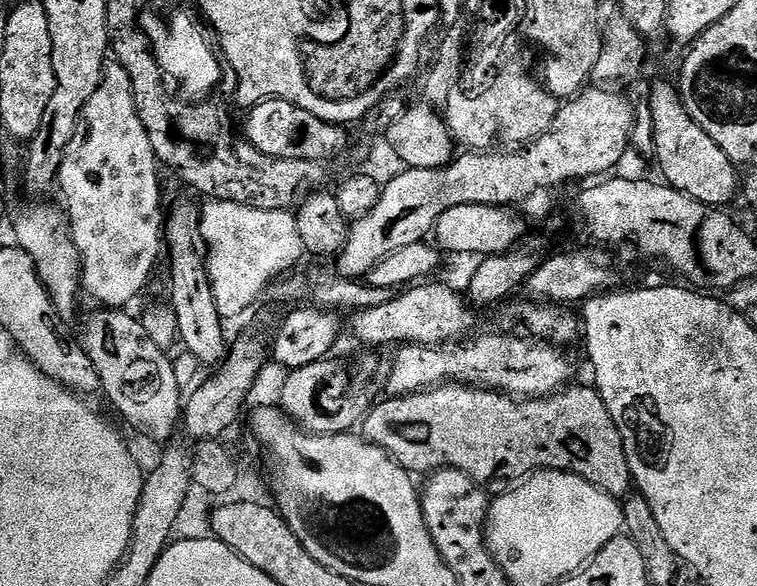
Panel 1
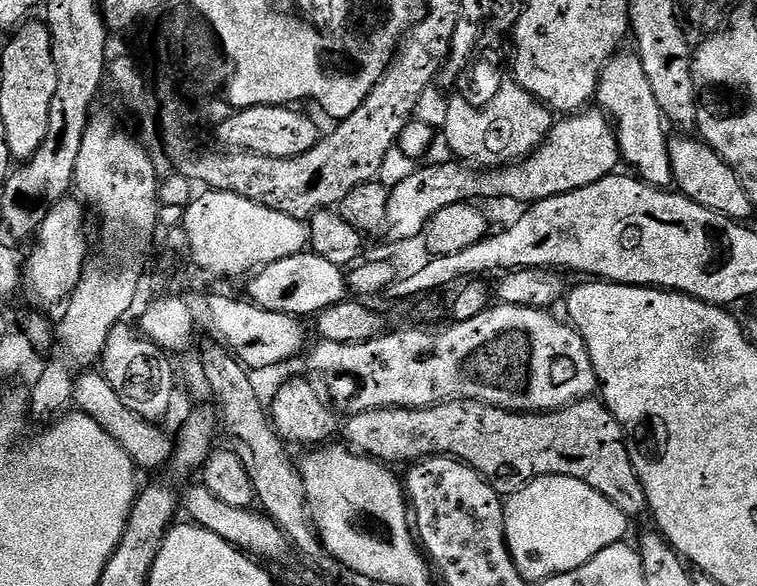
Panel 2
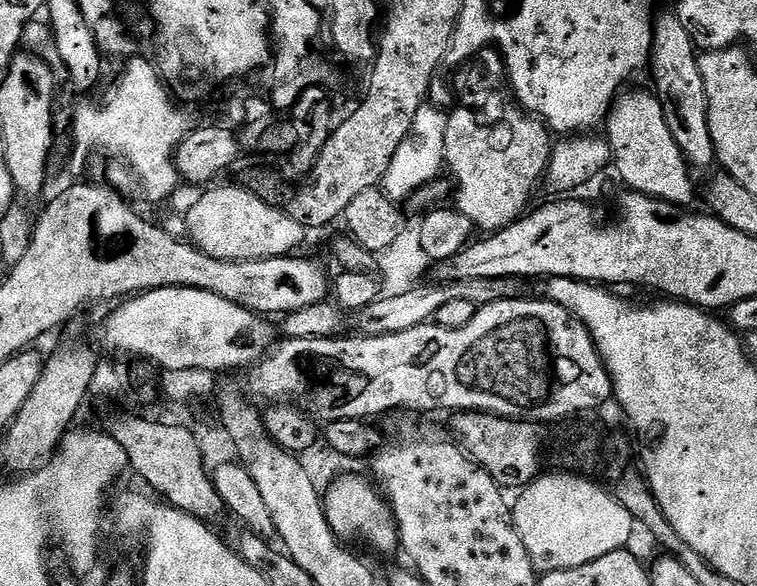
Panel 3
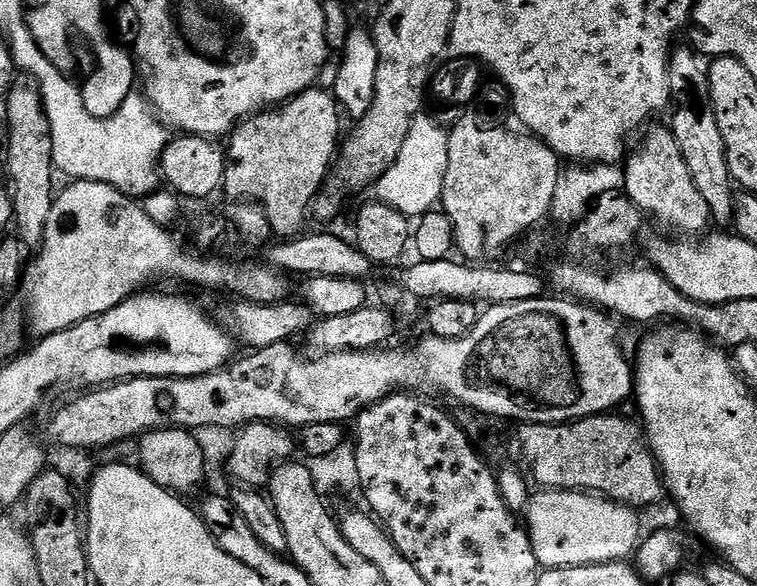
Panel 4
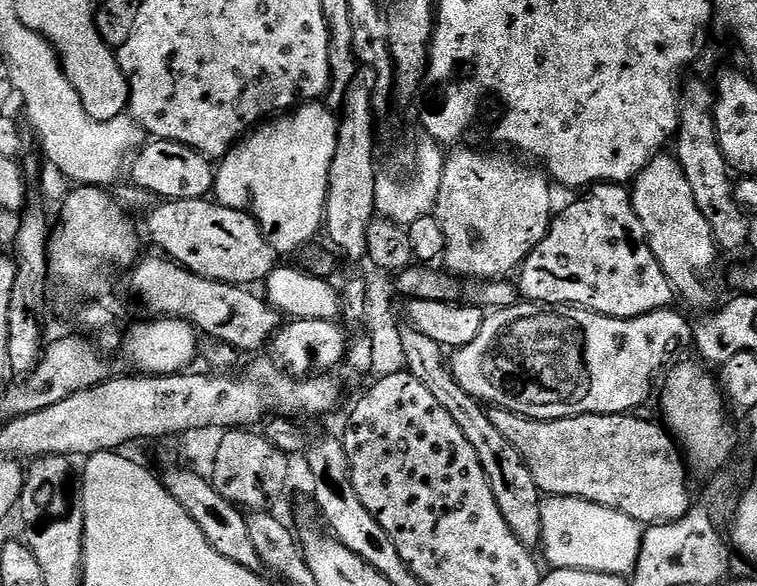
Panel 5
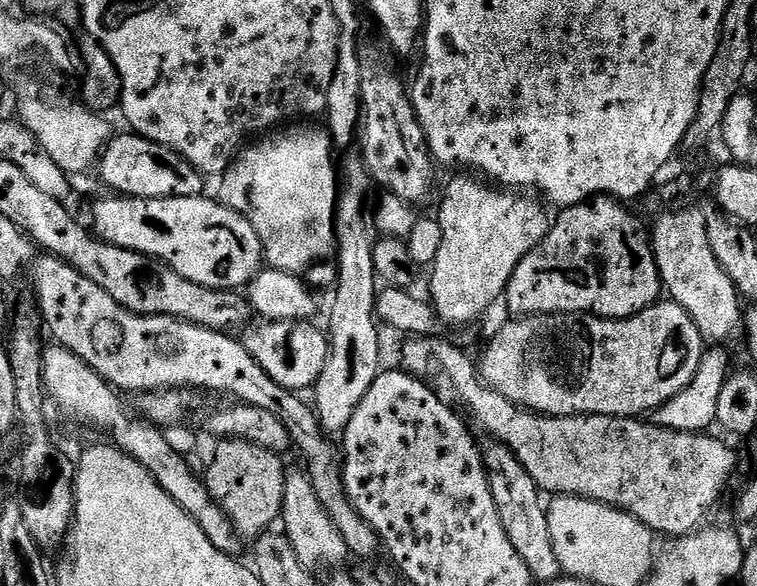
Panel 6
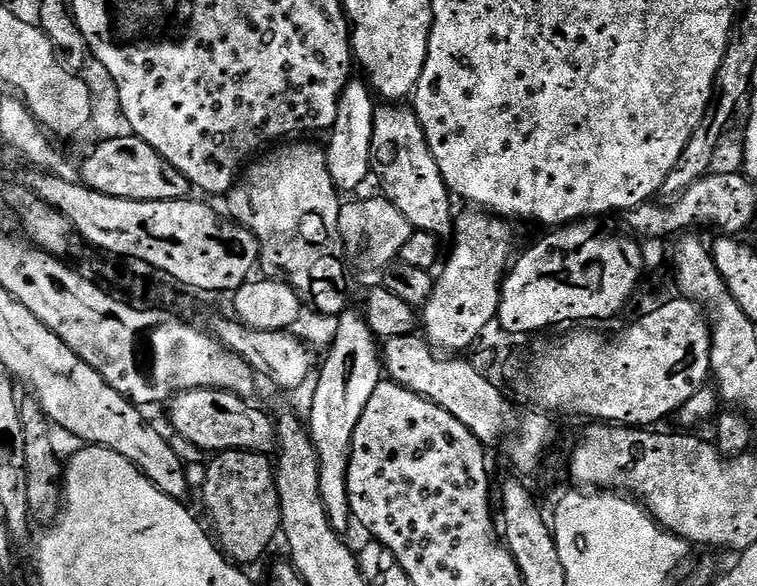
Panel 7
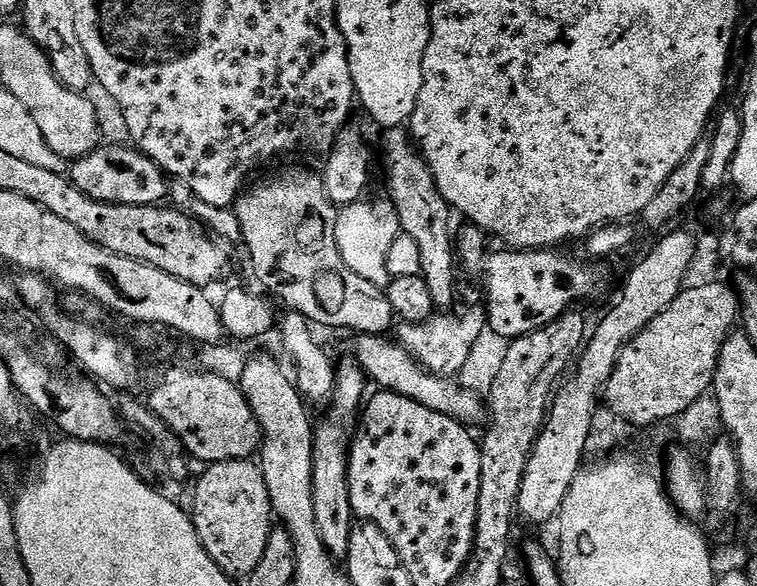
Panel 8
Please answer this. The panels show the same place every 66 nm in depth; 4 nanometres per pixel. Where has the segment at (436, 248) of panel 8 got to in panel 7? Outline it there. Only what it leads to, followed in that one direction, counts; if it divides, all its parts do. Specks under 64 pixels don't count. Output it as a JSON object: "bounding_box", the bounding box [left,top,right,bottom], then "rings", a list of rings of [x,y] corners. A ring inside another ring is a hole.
{"bounding_box":[372,102,454,238],"rings":[[[400,102],[381,103],[375,111],[372,172],[380,179],[379,191],[406,214],[406,222],[410,222],[415,231],[437,238],[451,237],[454,232],[454,197],[442,178],[442,170],[438,170],[434,154],[430,154],[426,134],[415,111]]]}

